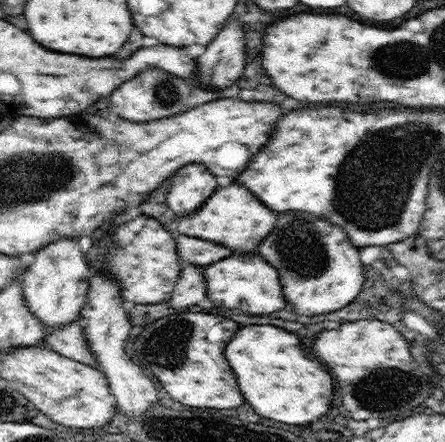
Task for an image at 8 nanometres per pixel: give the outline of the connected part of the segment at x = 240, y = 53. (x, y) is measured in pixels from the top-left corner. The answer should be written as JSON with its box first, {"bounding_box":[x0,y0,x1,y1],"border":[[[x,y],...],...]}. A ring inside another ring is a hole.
{"bounding_box":[196,19,245,89],"border":[[[235,19],[227,21],[227,29],[223,29],[211,45],[207,45],[207,51],[197,59],[196,75],[198,75],[200,85],[212,87],[212,89],[227,89],[233,85],[235,79],[243,75],[245,67],[245,35],[241,25]]]}

